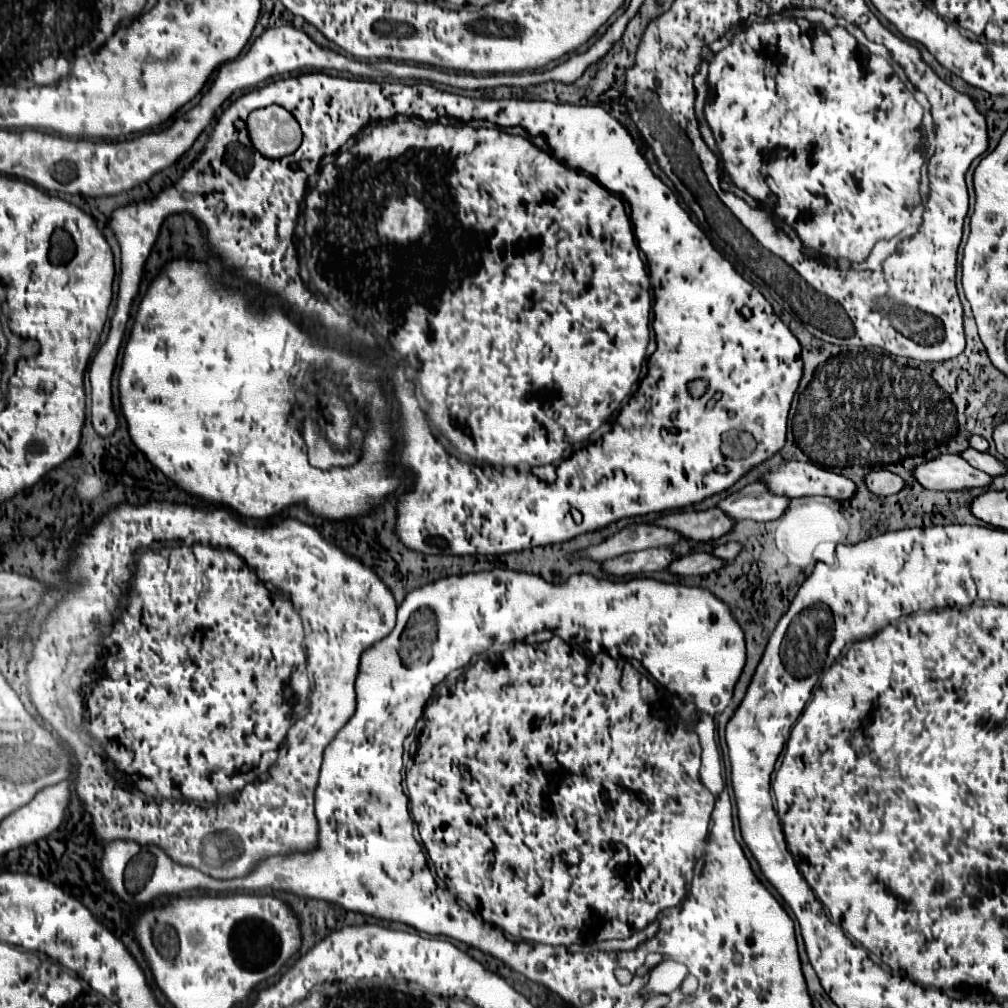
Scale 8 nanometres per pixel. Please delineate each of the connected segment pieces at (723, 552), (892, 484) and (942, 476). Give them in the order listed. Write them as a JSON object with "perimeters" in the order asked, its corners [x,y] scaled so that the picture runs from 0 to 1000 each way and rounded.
{"perimeters":[[[[726,537],[726,539],[720,539],[720,541],[710,543],[706,549],[708,549],[708,551],[712,551],[712,553],[716,553],[716,555],[720,555],[720,557],[726,557],[726,555],[730,555],[730,553],[734,551],[734,547],[736,547],[736,545],[738,545],[738,541],[734,541],[734,539]]],[[[879,465],[863,469],[859,473],[859,481],[867,491],[873,491],[873,493],[889,491],[899,483],[899,479],[897,479],[897,475],[893,471],[885,469],[885,467],[879,467]]],[[[935,451],[915,459],[907,465],[907,473],[923,487],[962,487],[984,479],[982,471],[956,459],[952,451]]]]}

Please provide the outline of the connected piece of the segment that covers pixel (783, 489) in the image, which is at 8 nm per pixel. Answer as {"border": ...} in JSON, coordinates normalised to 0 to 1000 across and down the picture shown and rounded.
{"border":[[[782,457],[772,467],[758,471],[756,477],[764,487],[782,491],[784,495],[817,491],[829,497],[843,497],[849,491],[849,481],[841,473],[796,457]]]}

